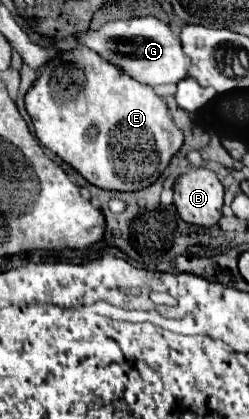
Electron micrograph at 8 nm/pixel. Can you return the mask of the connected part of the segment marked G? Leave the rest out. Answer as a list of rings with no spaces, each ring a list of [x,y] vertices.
[[[154,16],[108,22],[100,30],[82,32],[80,40],[84,42],[84,46],[96,50],[102,58],[120,66],[126,74],[134,76],[136,80],[142,80],[144,84],[178,84],[180,80],[188,78],[190,62],[182,52],[180,36],[168,24]]]

